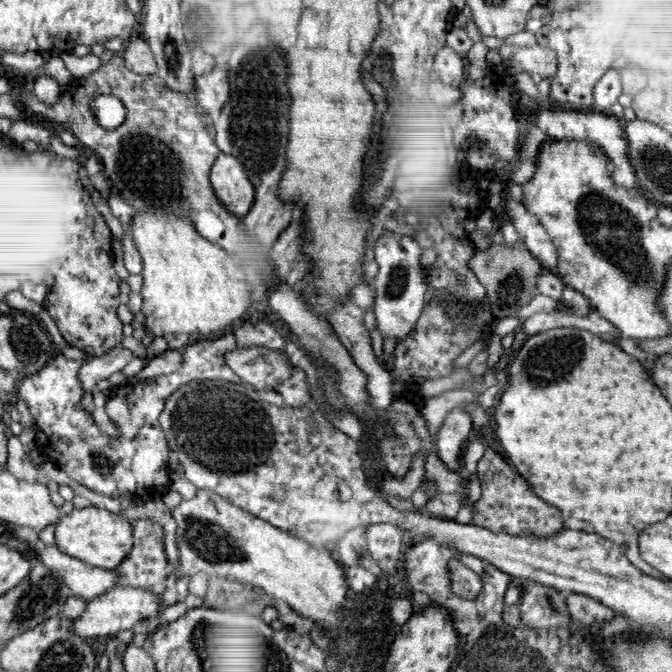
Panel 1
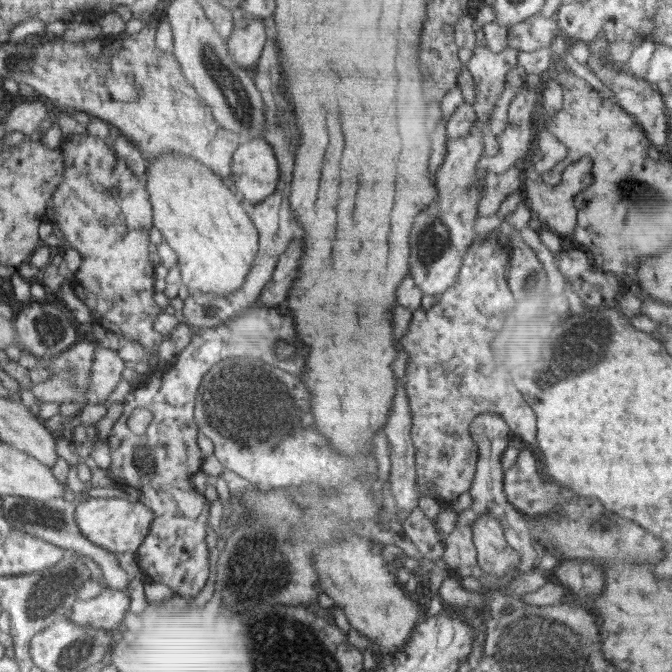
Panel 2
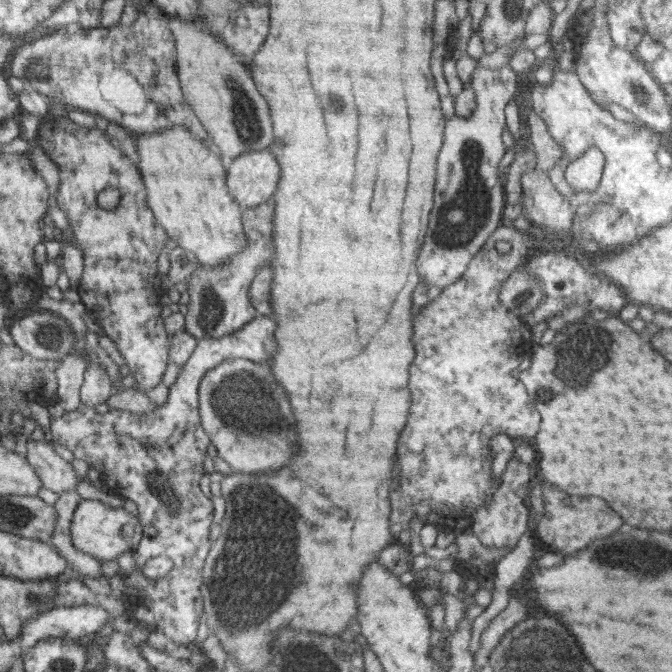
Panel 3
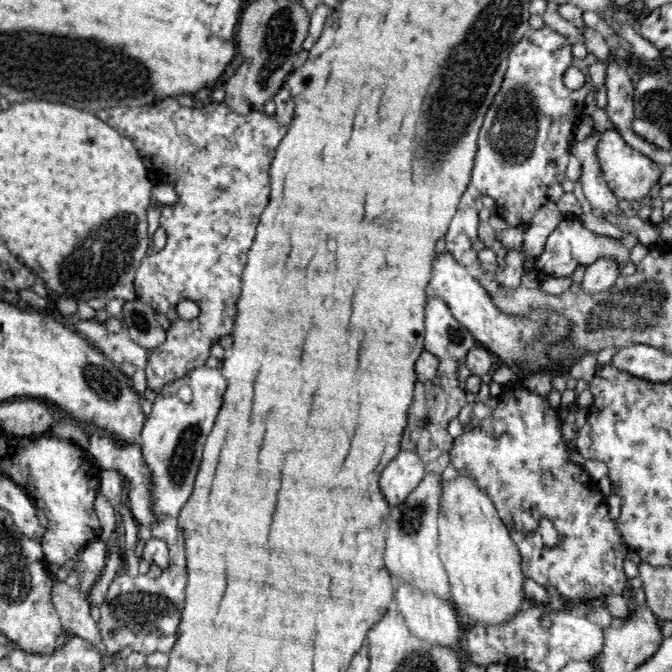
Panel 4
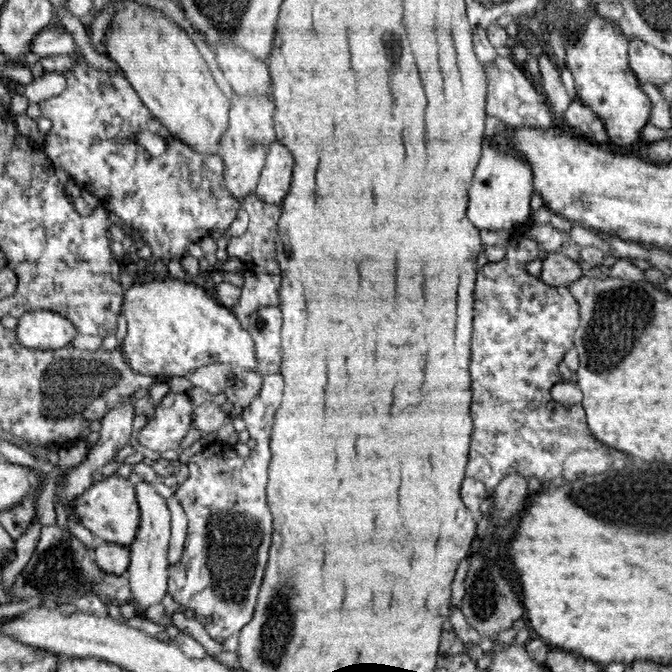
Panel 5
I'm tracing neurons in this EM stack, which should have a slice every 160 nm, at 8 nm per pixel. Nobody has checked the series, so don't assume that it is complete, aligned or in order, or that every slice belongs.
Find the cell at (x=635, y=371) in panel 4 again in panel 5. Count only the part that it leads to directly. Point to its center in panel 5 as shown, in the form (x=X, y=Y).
(x=38, y=330)

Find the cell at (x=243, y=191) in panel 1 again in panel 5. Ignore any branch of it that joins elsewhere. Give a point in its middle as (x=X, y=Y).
(x=275, y=181)

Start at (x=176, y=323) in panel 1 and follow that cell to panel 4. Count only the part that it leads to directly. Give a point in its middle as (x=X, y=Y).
(x=483, y=564)

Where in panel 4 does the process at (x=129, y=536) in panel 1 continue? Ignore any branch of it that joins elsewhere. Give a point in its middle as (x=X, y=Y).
(x=629, y=175)

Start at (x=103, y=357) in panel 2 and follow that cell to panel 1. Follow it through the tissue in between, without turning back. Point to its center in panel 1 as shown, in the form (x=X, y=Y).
(x=101, y=368)

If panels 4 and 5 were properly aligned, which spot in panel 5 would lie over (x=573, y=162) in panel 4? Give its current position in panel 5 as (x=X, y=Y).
(x=170, y=508)

